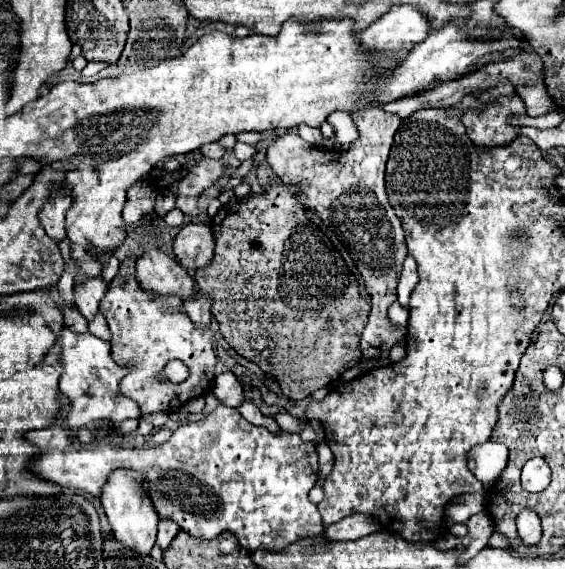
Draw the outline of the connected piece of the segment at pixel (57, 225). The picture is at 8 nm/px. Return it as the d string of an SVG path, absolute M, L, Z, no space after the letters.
M62 189L52 201L48 201L44 205L44 209L40 211L40 223L46 229L48 237L52 237L54 241L62 241L66 239L66 229L64 229L64 215L68 211L68 207L72 205L72 195Z

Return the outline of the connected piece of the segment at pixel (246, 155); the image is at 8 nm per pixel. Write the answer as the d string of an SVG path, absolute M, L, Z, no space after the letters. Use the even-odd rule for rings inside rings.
M236 143L236 147L234 147L234 153L236 153L236 157L238 157L240 161L246 161L246 159L252 159L252 157L258 153L258 149L256 149L254 145Z

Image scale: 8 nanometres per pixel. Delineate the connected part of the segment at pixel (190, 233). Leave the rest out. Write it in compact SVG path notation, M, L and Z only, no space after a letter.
M188 223L174 239L174 257L186 269L200 269L214 257L214 237L208 223Z

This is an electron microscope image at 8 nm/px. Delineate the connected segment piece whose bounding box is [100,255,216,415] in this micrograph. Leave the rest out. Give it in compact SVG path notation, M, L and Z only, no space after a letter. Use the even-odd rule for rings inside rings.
M128 255L120 263L120 269L110 283L108 293L100 301L100 313L106 317L112 331L112 359L118 365L134 365L134 371L120 381L120 391L140 405L142 415L156 411L170 413L182 407L186 401L206 395L212 389L216 377L212 331L196 329L190 317L184 313L182 301L178 297L150 299L134 279L134 263L136 255ZM172 359L180 359L188 365L190 377L186 381L172 383L166 379L158 379L166 363Z

